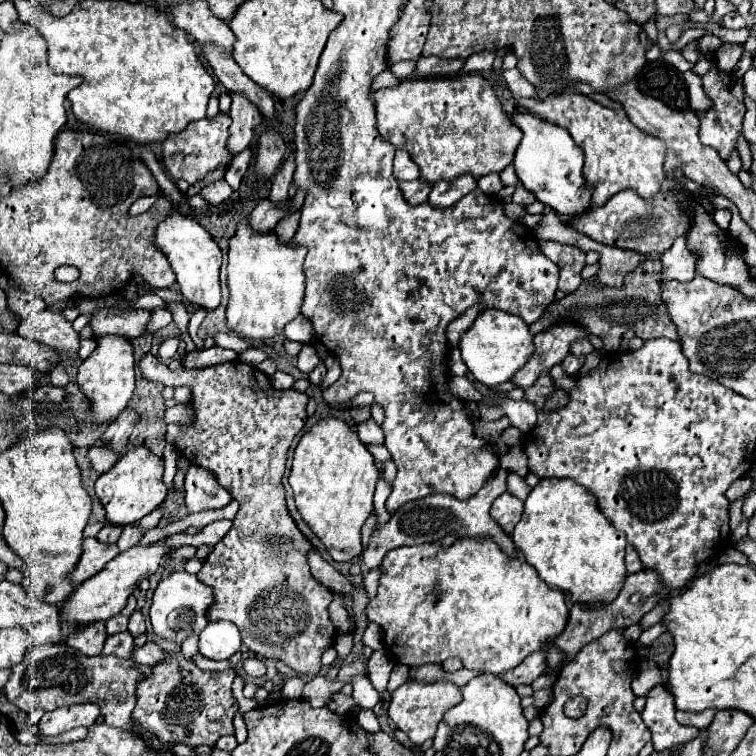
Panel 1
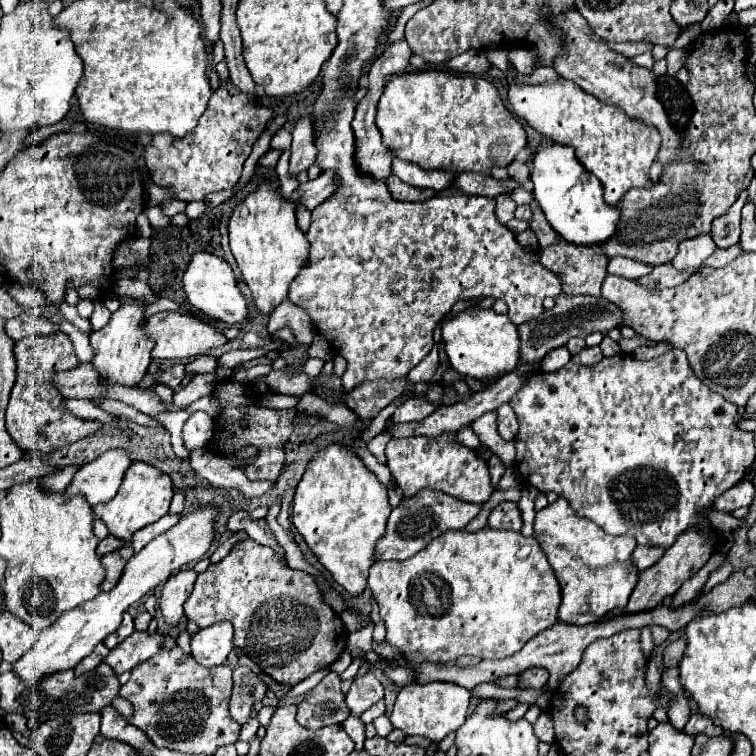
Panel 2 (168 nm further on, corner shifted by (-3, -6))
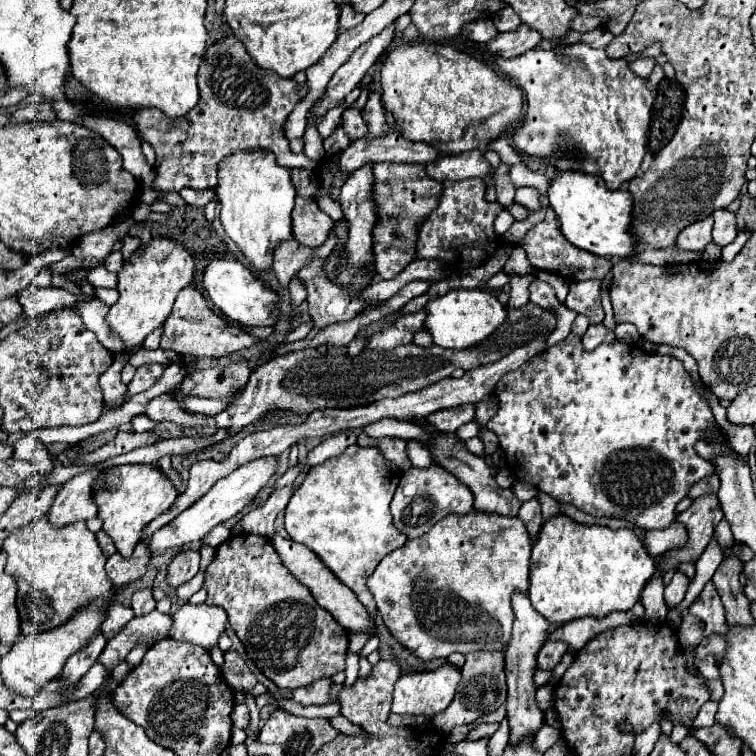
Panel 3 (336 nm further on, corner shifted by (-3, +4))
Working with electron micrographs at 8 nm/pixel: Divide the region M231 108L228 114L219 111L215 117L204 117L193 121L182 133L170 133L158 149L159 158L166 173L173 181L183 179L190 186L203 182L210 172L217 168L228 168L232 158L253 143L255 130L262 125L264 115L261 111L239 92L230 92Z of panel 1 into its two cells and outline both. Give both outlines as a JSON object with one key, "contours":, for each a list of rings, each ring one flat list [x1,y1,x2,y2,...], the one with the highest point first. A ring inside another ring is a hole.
{"contours":[[[230,92,231,108,228,115,232,123,228,139,229,151,233,156,239,155,253,143,255,130,262,125,264,115,261,111,239,92]],[[219,111,215,117,193,121,182,133,170,133,166,141,158,147,161,149,161,152,158,150,159,158,170,178,173,181,183,179,192,186,203,182,217,168,228,168,234,157,228,146,231,123,231,117]]]}

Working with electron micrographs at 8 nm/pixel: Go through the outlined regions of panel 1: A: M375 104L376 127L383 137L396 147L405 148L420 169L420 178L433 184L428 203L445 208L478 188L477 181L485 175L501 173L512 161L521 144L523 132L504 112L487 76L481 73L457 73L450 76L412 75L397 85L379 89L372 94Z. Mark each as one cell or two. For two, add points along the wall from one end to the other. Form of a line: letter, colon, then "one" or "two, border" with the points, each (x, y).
A: two, border (478, 179), (472, 174), (464, 172), (451, 180), (440, 179), (433, 184)

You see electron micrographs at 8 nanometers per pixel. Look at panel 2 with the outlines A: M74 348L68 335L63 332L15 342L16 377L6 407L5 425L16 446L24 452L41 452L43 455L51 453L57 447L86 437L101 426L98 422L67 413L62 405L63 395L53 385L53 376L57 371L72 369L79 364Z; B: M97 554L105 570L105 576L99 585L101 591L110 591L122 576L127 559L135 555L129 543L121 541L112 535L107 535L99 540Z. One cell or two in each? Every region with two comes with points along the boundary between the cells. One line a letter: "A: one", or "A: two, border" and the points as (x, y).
A: one
B: two, border (127, 544), (107, 552), (101, 558)

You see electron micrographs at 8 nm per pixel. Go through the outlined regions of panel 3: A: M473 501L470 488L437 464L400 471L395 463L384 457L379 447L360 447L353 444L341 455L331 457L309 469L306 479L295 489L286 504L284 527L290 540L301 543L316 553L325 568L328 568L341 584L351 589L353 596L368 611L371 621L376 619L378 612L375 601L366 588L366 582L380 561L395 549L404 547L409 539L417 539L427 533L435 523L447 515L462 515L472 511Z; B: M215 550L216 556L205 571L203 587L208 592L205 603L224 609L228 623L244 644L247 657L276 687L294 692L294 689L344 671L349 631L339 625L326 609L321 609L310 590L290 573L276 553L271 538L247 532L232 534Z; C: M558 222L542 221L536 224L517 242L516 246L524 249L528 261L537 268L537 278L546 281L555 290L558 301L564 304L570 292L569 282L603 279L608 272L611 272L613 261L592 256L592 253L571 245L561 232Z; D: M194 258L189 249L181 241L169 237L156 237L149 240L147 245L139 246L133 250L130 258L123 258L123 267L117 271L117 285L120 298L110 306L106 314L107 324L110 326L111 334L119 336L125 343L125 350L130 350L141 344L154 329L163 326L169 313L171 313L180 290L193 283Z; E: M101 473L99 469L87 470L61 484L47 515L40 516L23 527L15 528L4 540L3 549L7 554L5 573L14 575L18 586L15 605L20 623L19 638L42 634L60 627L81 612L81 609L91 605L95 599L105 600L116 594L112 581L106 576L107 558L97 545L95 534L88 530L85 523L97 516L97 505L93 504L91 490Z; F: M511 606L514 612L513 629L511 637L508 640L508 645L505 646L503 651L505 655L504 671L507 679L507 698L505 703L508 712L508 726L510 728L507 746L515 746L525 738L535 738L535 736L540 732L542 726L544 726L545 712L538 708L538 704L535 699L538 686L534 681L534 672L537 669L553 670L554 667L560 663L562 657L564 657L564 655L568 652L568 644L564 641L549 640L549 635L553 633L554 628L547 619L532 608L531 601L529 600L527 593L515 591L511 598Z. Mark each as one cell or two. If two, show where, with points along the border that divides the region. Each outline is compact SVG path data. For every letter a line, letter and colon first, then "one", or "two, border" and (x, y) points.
A: two, border (402, 471), (390, 501), (389, 509), (393, 524), (409, 538)
B: one
C: two, border (537, 270), (541, 268), (555, 272), (568, 282)
D: one
E: two, border (47, 515), (47, 521), (56, 528), (78, 520), (84, 522)
F: two, border (549, 640), (539, 650), (536, 657), (537, 668)

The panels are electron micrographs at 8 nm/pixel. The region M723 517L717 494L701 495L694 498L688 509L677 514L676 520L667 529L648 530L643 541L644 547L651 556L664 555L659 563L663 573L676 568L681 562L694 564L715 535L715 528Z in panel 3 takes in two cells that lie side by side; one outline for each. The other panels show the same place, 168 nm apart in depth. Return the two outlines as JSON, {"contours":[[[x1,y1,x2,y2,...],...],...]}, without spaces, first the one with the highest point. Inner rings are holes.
{"contours":[[[717,494,694,498,690,507,676,516,676,520,686,526,688,542,684,548,665,553,659,563,661,571,664,573,671,568,676,568,681,562,694,564,715,535,715,528,723,517]],[[675,520,667,529,648,530,643,544,649,555,656,556,684,548,686,542,688,542,686,526]]]}

